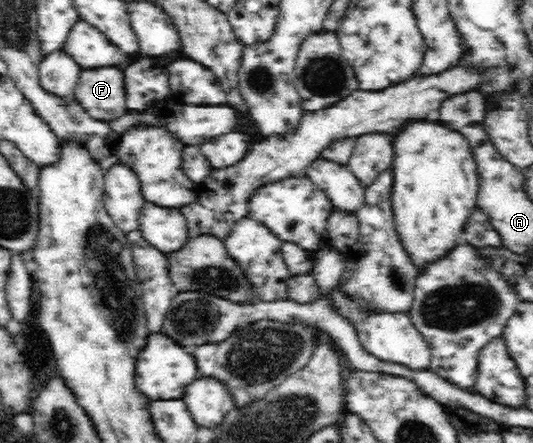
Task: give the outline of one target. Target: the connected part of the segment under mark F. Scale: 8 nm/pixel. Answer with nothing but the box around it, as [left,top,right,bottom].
[74,68,128,120]

